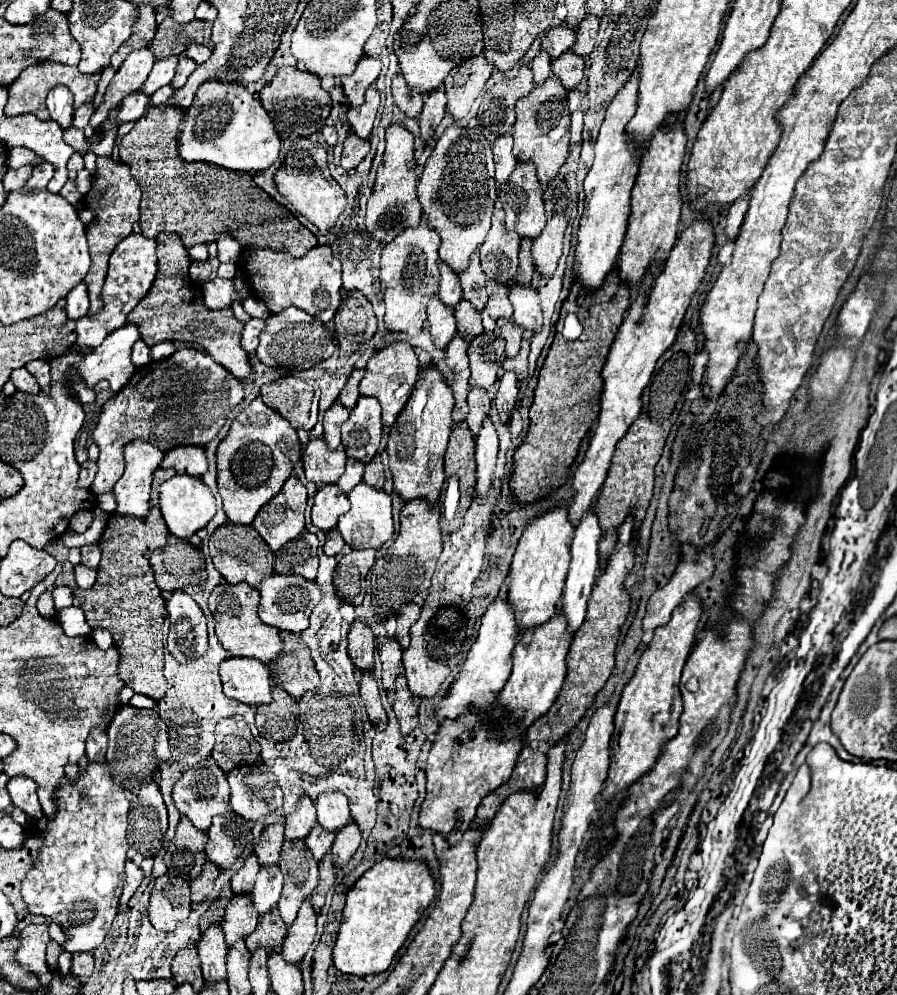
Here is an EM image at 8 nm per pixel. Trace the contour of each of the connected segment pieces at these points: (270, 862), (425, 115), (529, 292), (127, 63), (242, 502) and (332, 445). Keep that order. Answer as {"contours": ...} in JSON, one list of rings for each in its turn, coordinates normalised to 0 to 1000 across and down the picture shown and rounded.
{"contours":[[[[304,827],[293,833],[289,847],[284,849],[284,859],[291,871],[304,871],[311,865],[311,855],[315,849],[315,827]]],[[[489,87],[487,91],[478,93],[474,97],[474,106],[467,118],[467,126],[469,126],[469,140],[476,146],[487,130],[487,126],[492,124],[492,120],[496,118],[496,106],[498,106],[498,97],[494,87]]],[[[572,286],[567,290],[567,303],[572,307],[572,325],[585,333],[599,335],[605,329],[605,315],[601,307],[601,296],[592,288]]],[[[166,47],[144,53],[144,57],[137,61],[137,65],[130,69],[126,81],[122,83],[113,110],[108,110],[100,119],[99,126],[104,130],[108,130],[117,122],[124,108],[128,108],[139,95],[153,91],[162,83],[164,75],[171,69],[171,63],[173,63],[173,55],[168,53]]],[[[287,399],[262,419],[253,439],[242,449],[242,487],[255,524],[280,528],[287,514],[313,493],[333,461],[336,445],[331,441],[331,433],[318,419],[300,411]]],[[[371,405],[371,407],[365,411],[365,415],[362,415],[362,419],[360,419],[360,429],[362,429],[360,441],[365,443],[367,451],[376,451],[376,447],[380,445],[378,431],[380,431],[380,427],[382,427],[387,421],[389,421],[389,413],[387,413],[380,405]]]]}

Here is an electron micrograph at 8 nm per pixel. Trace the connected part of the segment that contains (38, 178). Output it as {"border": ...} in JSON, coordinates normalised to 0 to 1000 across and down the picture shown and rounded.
{"border":[[[55,164],[41,166],[41,168],[37,170],[32,182],[28,182],[28,186],[23,188],[23,192],[26,192],[26,194],[32,194],[32,192],[37,192],[37,190],[52,190],[52,184],[55,184],[55,180],[59,178],[59,172],[61,172],[61,168],[55,166]]]}

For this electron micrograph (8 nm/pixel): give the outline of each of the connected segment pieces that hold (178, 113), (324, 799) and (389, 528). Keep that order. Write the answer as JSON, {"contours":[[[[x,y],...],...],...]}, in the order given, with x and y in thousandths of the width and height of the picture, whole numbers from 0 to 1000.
{"contours":[[[[195,106],[166,108],[133,144],[135,162],[144,166],[146,176],[159,190],[155,218],[159,236],[175,238],[179,232],[197,234],[206,248],[215,248],[220,244],[237,244],[246,236],[255,236],[269,246],[269,256],[262,262],[264,280],[273,280],[271,264],[280,256],[280,252],[302,250],[336,258],[347,248],[351,248],[351,236],[342,228],[338,228],[320,208],[311,206],[291,188],[287,188],[278,174],[260,174],[242,166],[202,162],[195,146],[195,136],[204,114],[206,110],[197,110]]],[[[382,797],[358,799],[351,805],[351,809],[353,809],[353,825],[360,833],[367,833],[373,837],[391,827],[389,807],[387,807],[387,801]]],[[[400,485],[391,495],[389,495],[391,512],[378,520],[376,532],[382,538],[385,546],[391,552],[425,552],[438,538],[438,522],[436,522],[436,499],[429,493],[416,491],[414,487]]]]}

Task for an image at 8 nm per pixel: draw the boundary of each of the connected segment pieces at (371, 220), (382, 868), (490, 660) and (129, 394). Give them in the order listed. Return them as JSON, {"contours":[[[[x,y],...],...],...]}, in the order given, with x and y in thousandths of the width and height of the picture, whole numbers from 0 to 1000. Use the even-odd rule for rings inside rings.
{"contours":[[[[436,126],[436,128],[431,128],[429,144],[431,144],[431,148],[429,148],[427,164],[420,170],[416,194],[409,204],[407,226],[416,240],[438,242],[454,228],[467,226],[469,206],[467,206],[465,194],[463,194],[465,176],[463,176],[463,160],[460,160],[460,136],[447,126]],[[438,210],[440,210],[440,214],[438,214]]],[[[427,863],[418,867],[387,899],[371,968],[380,978],[400,982],[427,978],[449,952],[456,936],[485,904],[485,881],[472,863]]],[[[565,596],[552,600],[550,606],[545,608],[545,612],[536,620],[536,630],[534,630],[532,644],[527,646],[527,650],[525,650],[512,678],[507,680],[498,701],[487,711],[489,727],[498,721],[507,723],[514,717],[518,717],[523,707],[527,707],[536,715],[547,709],[547,705],[556,698],[563,684],[567,682],[570,668],[572,668],[572,650],[576,646],[576,638],[579,638],[579,628],[574,624],[574,614],[567,608]]],[[[204,349],[186,361],[168,363],[166,367],[155,369],[148,375],[146,383],[115,407],[115,415],[104,431],[104,445],[113,451],[113,457],[108,463],[110,471],[101,493],[106,497],[126,493],[126,487],[137,477],[137,451],[142,445],[159,441],[179,453],[188,453],[202,445],[229,447],[242,439],[253,419],[269,403],[269,383],[262,381],[244,365],[240,365],[231,355],[224,355],[220,351]]]]}

